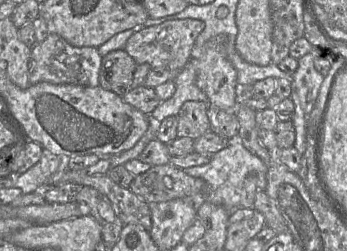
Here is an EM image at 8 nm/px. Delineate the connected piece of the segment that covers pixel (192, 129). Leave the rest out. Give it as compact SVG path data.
M186 101L177 115L177 137L196 140L210 130L207 116L209 104L202 101Z

